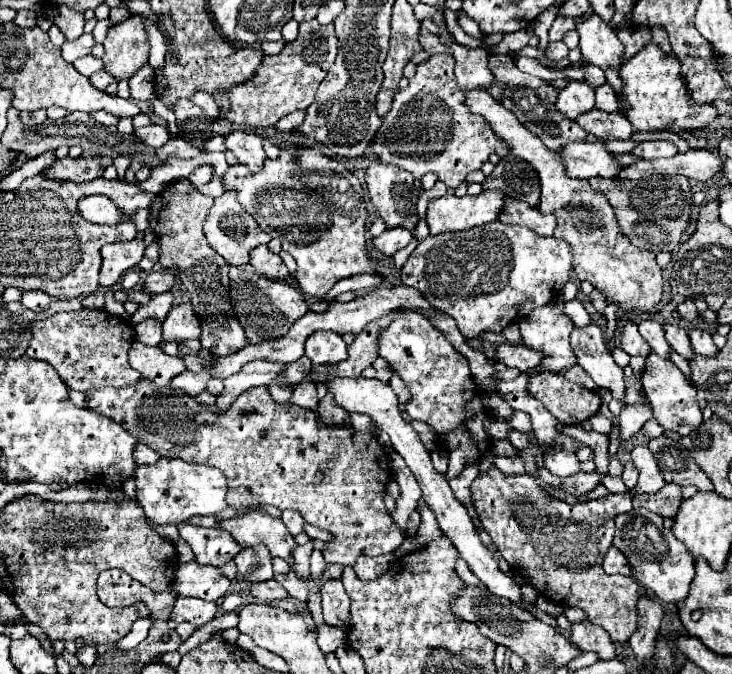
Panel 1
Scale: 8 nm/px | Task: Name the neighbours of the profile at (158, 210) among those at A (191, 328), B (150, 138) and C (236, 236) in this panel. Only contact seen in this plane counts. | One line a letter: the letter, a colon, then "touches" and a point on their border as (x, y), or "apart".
A: touches (198, 315)
B: apart
C: touches (207, 239)

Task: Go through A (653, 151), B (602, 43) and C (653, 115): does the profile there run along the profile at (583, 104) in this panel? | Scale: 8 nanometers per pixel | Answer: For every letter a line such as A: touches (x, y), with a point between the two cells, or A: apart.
A: apart
B: apart
C: apart

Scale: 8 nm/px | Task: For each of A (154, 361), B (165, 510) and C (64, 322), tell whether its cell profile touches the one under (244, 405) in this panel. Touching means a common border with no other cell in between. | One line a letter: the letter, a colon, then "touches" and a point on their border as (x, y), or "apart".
A: touches (153, 382)
B: touches (207, 466)
C: touches (113, 386)

